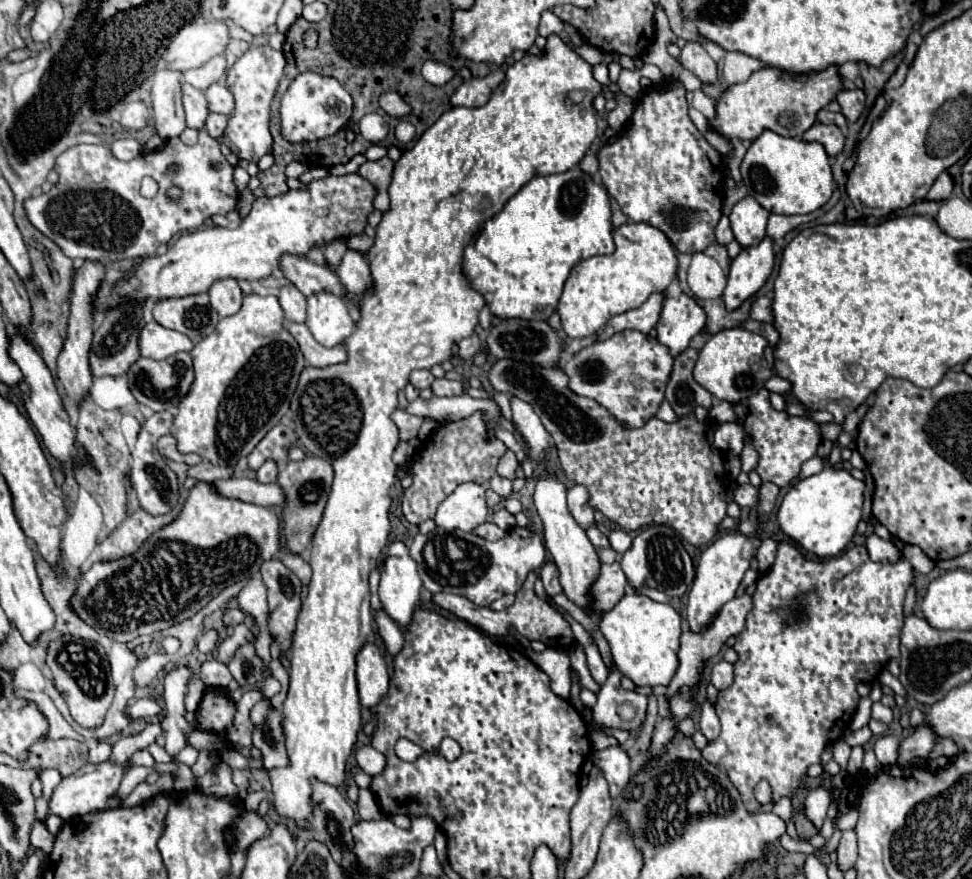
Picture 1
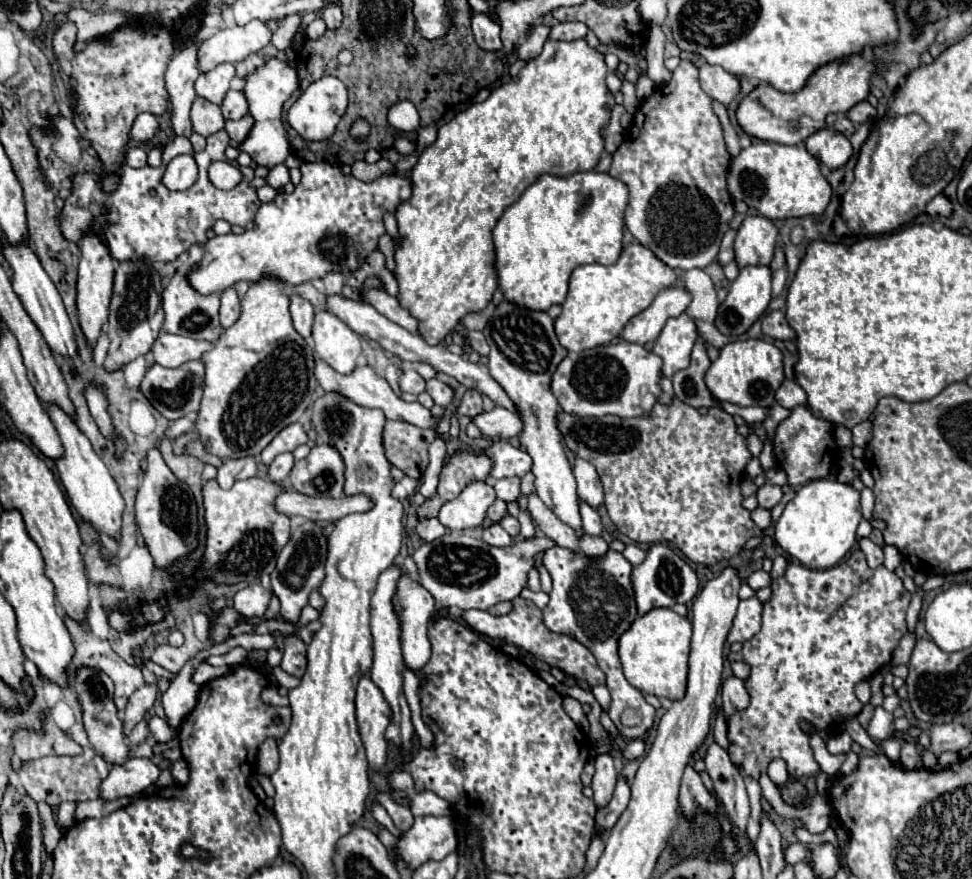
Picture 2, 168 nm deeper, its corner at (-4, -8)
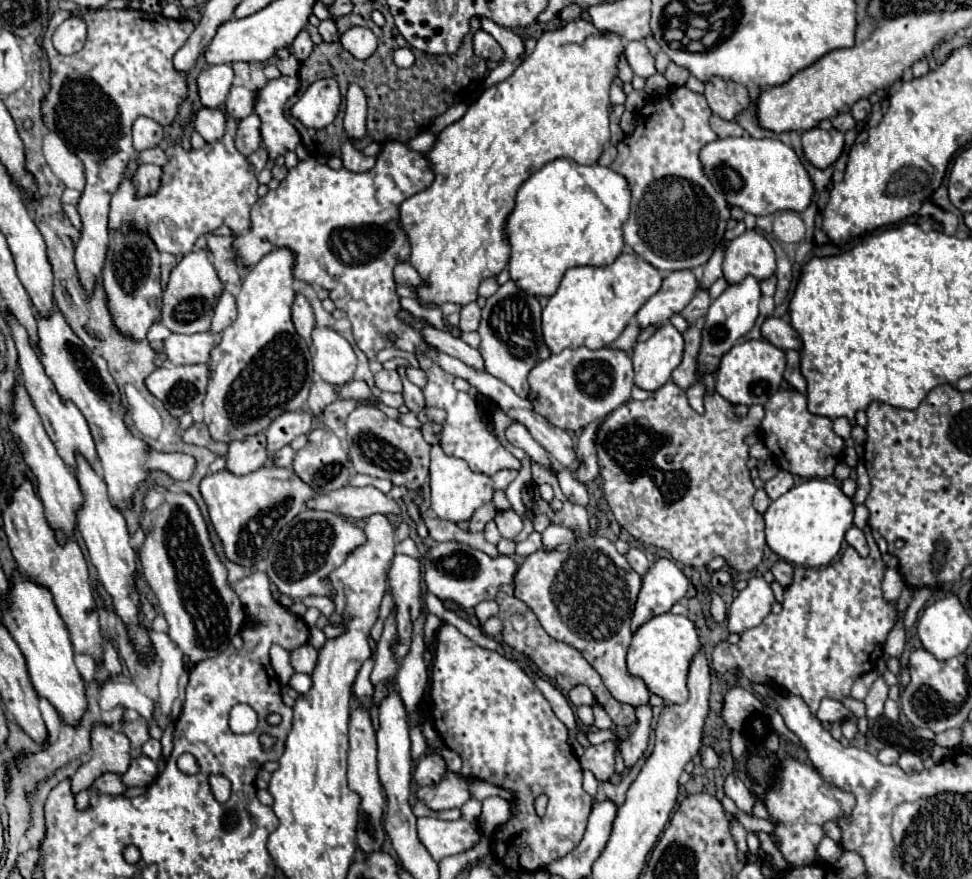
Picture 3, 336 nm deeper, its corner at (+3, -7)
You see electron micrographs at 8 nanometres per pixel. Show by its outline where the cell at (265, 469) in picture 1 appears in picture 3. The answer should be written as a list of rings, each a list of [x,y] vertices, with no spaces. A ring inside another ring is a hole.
[[[284,446],[282,450],[278,450],[274,454],[274,466],[282,466],[282,468],[290,468],[294,460],[294,450],[290,446]]]

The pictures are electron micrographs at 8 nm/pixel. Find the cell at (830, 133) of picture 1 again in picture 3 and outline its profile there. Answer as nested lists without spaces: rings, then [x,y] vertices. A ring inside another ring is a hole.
[[[812,128],[802,132],[802,148],[810,164],[814,164],[816,168],[828,168],[838,160],[844,148],[844,134],[834,128]]]

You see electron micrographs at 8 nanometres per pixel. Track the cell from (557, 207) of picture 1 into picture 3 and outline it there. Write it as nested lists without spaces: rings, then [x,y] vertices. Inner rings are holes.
[[[568,158],[548,162],[518,188],[514,210],[508,214],[504,226],[504,234],[510,244],[508,260],[510,280],[514,284],[520,284],[520,288],[524,288],[524,292],[532,296],[550,298],[556,292],[568,268],[612,264],[624,246],[622,224],[628,218],[628,212],[630,212],[630,188],[624,176],[600,164],[582,166]]]

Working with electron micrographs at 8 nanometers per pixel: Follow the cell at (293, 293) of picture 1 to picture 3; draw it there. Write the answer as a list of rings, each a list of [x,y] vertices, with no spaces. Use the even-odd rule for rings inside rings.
[[[296,294],[296,298],[294,298],[294,304],[292,304],[292,322],[296,326],[296,332],[306,342],[310,342],[310,332],[314,328],[314,314],[312,314],[312,308],[310,308],[308,300],[302,294]]]

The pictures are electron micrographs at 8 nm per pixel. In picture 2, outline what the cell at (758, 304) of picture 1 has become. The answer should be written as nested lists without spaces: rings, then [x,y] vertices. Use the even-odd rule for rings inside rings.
[[[771,311],[763,317],[763,335],[771,337],[771,339],[781,339],[781,341],[793,341],[795,339],[795,331],[789,327],[785,313],[783,311]]]

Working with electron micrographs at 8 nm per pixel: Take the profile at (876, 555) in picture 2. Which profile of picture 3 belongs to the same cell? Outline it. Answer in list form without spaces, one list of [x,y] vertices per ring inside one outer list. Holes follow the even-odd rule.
[[[852,526],[852,528],[846,532],[846,542],[848,542],[848,544],[850,544],[862,558],[868,556],[868,544],[866,544],[864,532],[858,530],[856,526]]]

